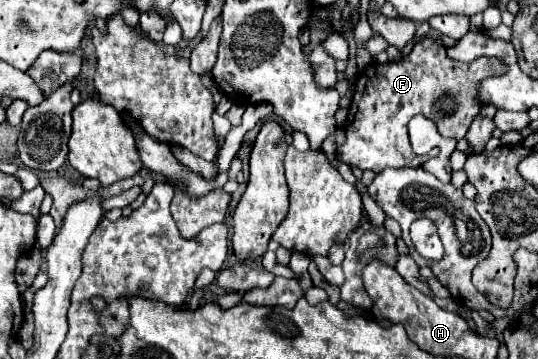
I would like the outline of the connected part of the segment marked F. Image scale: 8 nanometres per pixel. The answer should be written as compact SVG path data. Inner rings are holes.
M424 37L420 43L414 45L412 53L402 57L400 61L394 63L370 63L356 79L354 85L354 99L350 105L350 119L346 121L346 139L344 143L336 149L336 157L346 163L346 165L356 165L362 171L374 171L380 173L386 167L420 167L420 157L414 155L410 141L408 141L408 121L422 113L424 117L432 119L438 127L438 133L442 137L452 137L452 139L464 139L472 119L480 113L480 103L478 103L478 85L486 77L494 77L504 73L506 65L496 59L480 57L472 63L458 63L452 61L446 55L446 49L432 39ZM438 107L454 107L452 113L442 113Z

